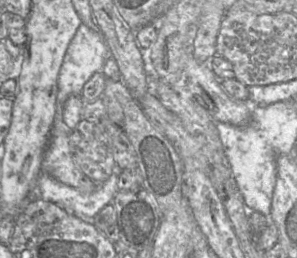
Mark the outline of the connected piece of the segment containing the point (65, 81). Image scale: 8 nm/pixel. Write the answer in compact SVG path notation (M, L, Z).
M81 23L71 39L65 52L57 82L56 113L53 122L54 134L63 135L70 130L63 121L63 107L66 100L73 95L80 95L84 84L98 71L114 81L121 81L121 73L114 58L109 55L107 43L100 31L95 31Z

